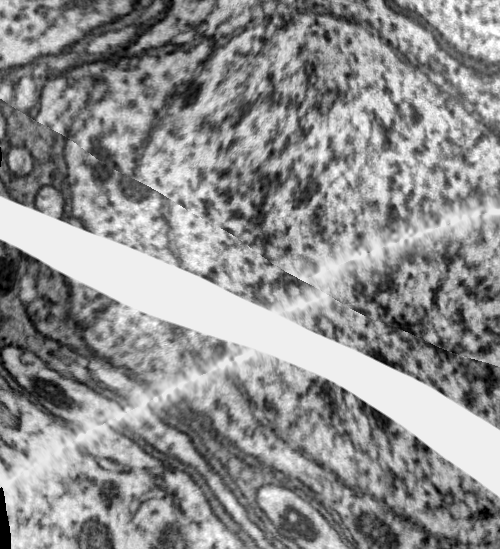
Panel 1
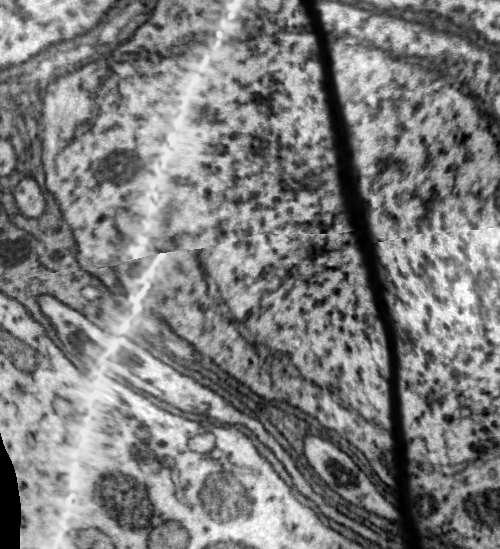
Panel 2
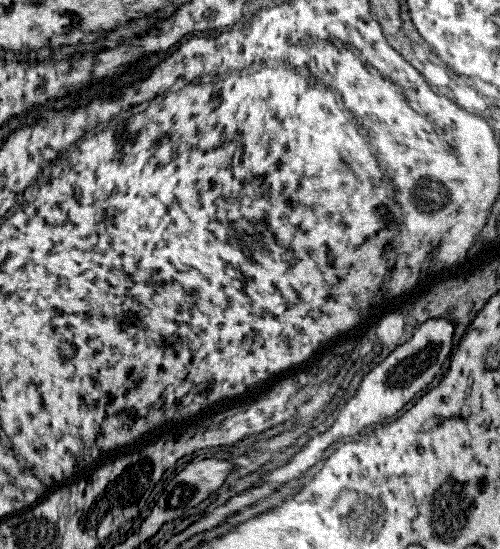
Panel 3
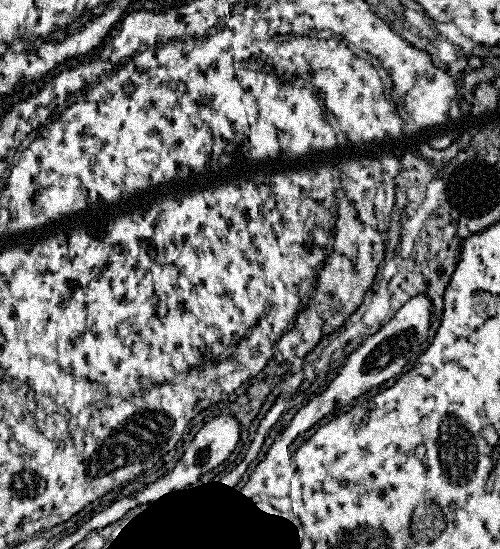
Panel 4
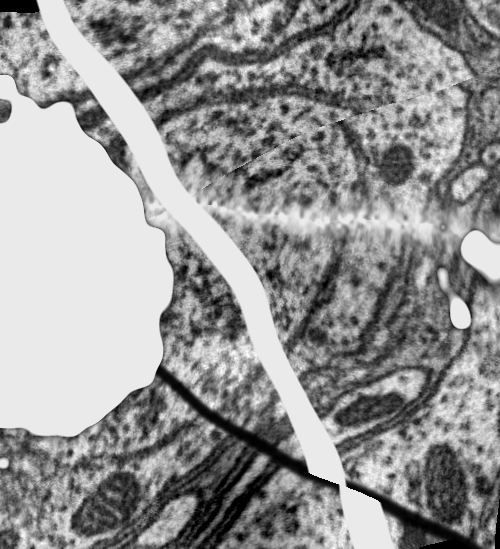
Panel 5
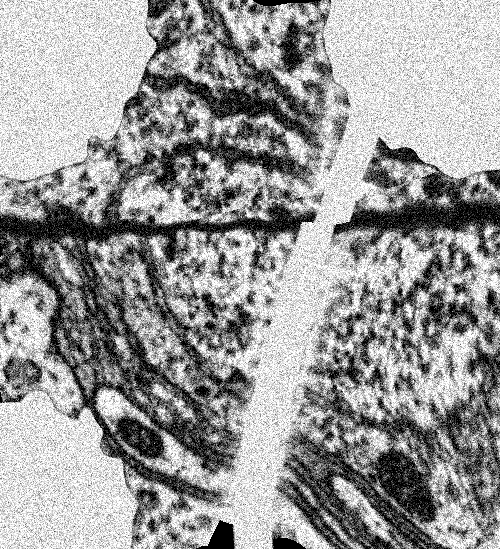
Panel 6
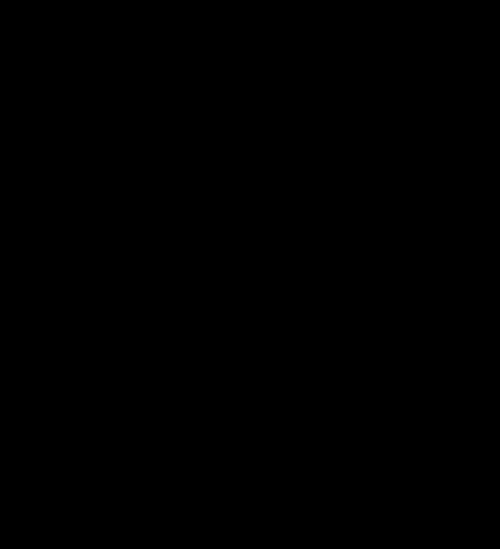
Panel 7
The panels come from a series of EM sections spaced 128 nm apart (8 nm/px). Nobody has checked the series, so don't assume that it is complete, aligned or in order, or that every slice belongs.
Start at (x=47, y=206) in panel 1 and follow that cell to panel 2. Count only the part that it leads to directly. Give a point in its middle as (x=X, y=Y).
(x=28, y=197)

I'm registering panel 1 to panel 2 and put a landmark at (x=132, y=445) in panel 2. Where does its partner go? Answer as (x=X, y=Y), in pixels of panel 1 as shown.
(x=99, y=484)

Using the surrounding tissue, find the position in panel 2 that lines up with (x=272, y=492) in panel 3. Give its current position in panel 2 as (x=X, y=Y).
(x=300, y=471)

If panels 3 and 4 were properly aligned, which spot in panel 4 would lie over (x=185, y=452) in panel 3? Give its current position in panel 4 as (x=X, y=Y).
(x=207, y=407)

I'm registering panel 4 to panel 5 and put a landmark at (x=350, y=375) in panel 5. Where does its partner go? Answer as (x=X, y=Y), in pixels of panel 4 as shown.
(x=355, y=327)

